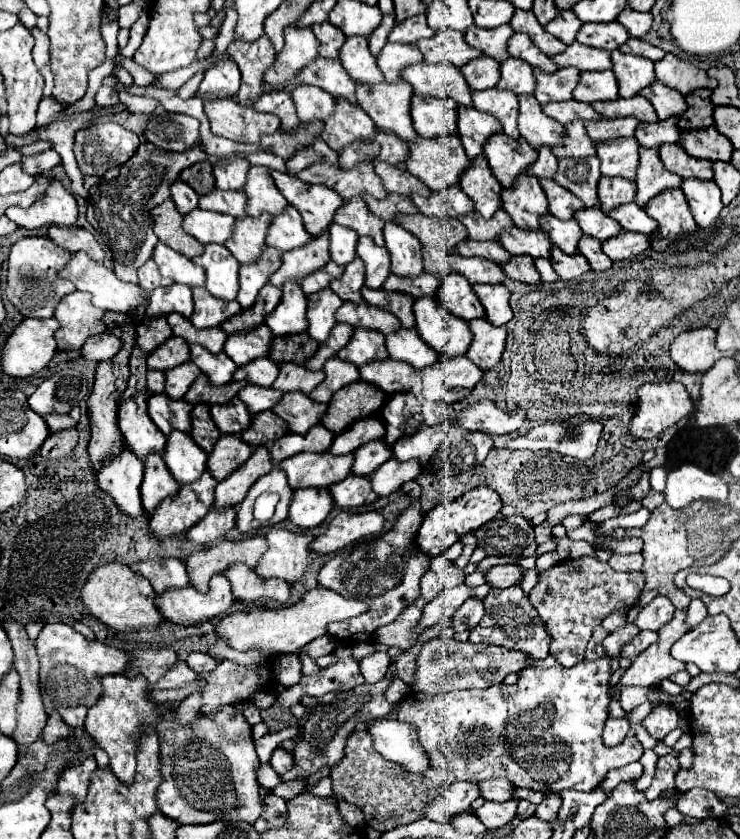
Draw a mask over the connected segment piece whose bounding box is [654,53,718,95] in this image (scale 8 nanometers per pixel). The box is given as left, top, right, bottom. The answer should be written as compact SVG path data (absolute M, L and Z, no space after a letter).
M670 53L664 59L660 59L658 63L654 63L654 73L656 73L658 81L680 91L682 95L688 95L690 91L700 89L700 87L716 89L716 85L718 85L716 79L706 75L706 71L702 71L696 65L686 63Z

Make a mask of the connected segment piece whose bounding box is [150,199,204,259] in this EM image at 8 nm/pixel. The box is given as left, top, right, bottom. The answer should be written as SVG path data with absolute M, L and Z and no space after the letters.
M166 199L158 207L154 207L150 217L154 221L154 233L162 243L186 255L188 259L202 255L204 245L198 243L198 239L194 239L192 235L186 235L186 231L182 229L182 215L178 213L172 199Z

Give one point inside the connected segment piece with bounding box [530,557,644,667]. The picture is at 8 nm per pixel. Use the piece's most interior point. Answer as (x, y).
(573, 598)

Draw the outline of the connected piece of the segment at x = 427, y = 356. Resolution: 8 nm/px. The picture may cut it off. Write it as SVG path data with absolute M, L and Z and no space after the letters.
M400 327L398 331L394 331L394 335L388 335L386 347L392 359L406 361L416 369L424 369L438 359L438 353L430 345L422 343L422 337L414 327L412 329Z

